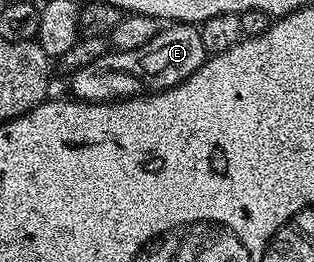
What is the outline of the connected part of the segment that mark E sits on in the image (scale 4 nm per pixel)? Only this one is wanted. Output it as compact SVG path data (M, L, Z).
M189 22L167 24L160 29L157 36L153 36L153 40L149 40L149 44L133 48L133 52L115 50L96 62L85 64L85 68L74 71L70 75L70 93L81 102L110 102L118 99L121 94L119 82L115 78L107 78L107 62L119 74L140 78L147 85L144 87L152 91L167 90L170 86L181 84L189 76L193 76L193 72L197 72L197 68L201 68L208 57L205 44L201 44L198 25Z

